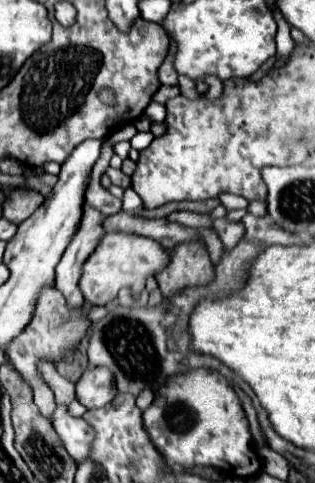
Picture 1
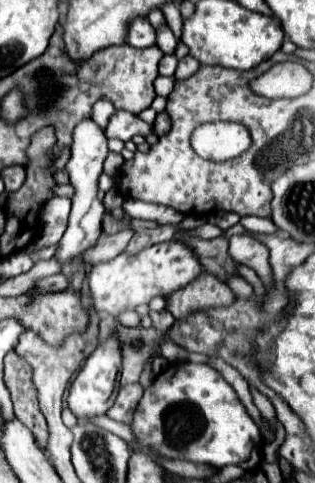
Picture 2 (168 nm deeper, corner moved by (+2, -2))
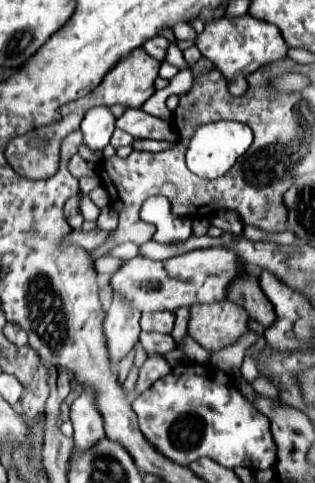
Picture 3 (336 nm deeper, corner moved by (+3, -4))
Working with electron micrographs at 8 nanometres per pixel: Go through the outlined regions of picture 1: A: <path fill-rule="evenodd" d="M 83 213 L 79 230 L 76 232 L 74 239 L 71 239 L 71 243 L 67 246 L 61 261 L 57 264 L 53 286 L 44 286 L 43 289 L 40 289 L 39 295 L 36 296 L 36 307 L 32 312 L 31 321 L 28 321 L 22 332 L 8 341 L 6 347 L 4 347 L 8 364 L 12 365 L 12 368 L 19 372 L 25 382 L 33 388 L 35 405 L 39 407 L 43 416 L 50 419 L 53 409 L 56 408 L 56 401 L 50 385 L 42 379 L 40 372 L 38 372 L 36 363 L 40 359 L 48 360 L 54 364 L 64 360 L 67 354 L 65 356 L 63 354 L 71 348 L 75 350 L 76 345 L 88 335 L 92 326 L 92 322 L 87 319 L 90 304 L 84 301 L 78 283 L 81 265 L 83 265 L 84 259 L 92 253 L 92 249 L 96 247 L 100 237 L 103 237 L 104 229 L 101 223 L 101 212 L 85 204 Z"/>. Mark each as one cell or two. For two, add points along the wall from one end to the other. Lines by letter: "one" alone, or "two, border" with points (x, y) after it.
A: two, border (52, 286), (63, 296), (65, 305), (70, 310), (76, 310), (84, 301)

